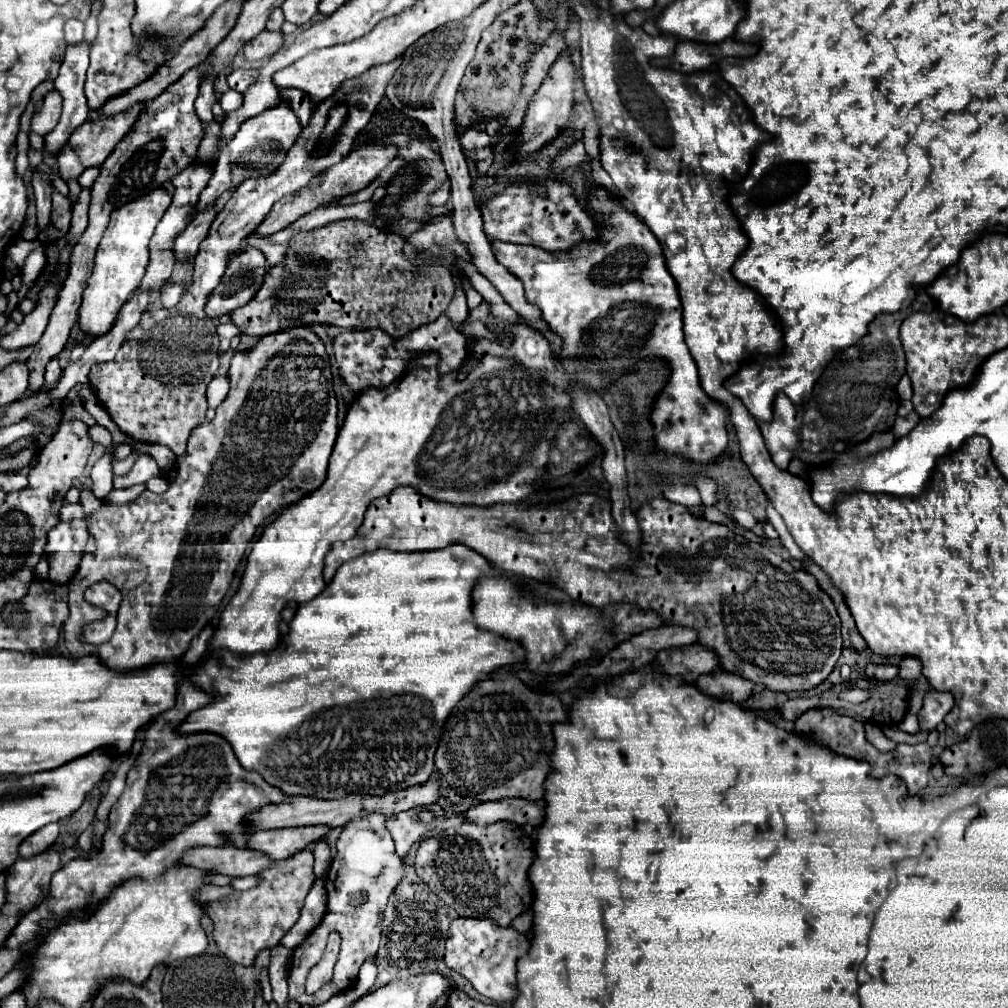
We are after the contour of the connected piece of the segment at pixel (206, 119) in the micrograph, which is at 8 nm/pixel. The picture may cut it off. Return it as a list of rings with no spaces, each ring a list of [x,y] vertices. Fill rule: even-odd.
[[[207,73],[207,77],[203,77],[203,89],[199,89],[199,97],[195,101],[195,111],[199,115],[199,121],[203,125],[203,131],[207,131],[207,127],[213,123],[213,105],[217,103],[215,91],[213,91],[213,81],[215,81],[215,73]]]

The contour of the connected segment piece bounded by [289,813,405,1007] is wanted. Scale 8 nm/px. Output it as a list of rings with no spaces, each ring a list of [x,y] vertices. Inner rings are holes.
[[[371,813],[361,819],[349,821],[339,839],[337,839],[337,855],[333,857],[331,869],[327,873],[327,913],[321,921],[321,925],[293,949],[293,961],[291,961],[291,971],[289,971],[289,999],[293,999],[299,1005],[323,1005],[331,995],[337,995],[351,987],[357,979],[359,967],[365,957],[375,955],[379,941],[381,941],[381,919],[383,911],[389,903],[389,897],[395,893],[397,885],[405,879],[405,863],[397,855],[393,839],[385,827],[387,817],[381,813]],[[357,895],[365,895],[365,901],[361,905],[355,905],[353,899]],[[331,931],[337,931],[341,935],[341,953],[335,965],[335,977],[331,983],[327,983],[323,989],[319,989],[313,995],[305,993],[305,979],[309,971],[321,961],[327,945],[327,937]],[[339,969],[349,969],[345,983],[339,983]]]

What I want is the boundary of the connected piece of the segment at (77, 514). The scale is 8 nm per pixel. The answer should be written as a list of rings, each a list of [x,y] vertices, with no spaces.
[[[65,503],[63,509],[59,511],[59,517],[61,517],[61,521],[73,521],[73,519],[85,517],[85,513],[83,513],[81,503]]]

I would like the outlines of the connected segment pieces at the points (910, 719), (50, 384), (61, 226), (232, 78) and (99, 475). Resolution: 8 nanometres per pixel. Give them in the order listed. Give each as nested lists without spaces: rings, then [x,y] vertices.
[[[907,713],[907,715],[903,717],[903,721],[901,721],[901,723],[897,723],[897,727],[899,727],[901,731],[905,731],[905,733],[917,733],[917,731],[919,731],[919,725],[917,725],[917,715]]]
[[[55,357],[55,361],[51,361],[51,363],[47,365],[47,371],[45,371],[45,385],[43,385],[43,389],[45,389],[45,391],[53,389],[53,387],[57,385],[55,381],[59,381],[59,377],[61,377],[61,367],[59,367],[59,359]]]
[[[55,187],[51,191],[53,207],[51,207],[51,223],[65,235],[69,231],[69,221],[71,221],[71,207],[67,197],[63,197]]]
[[[235,69],[229,77],[227,77],[227,83],[231,89],[239,91],[239,93],[245,93],[249,89],[249,85],[253,85],[257,79],[257,69]]]
[[[99,459],[93,469],[91,469],[91,491],[99,497],[105,499],[109,495],[109,491],[113,489],[113,473],[111,473],[111,463],[109,459]]]

